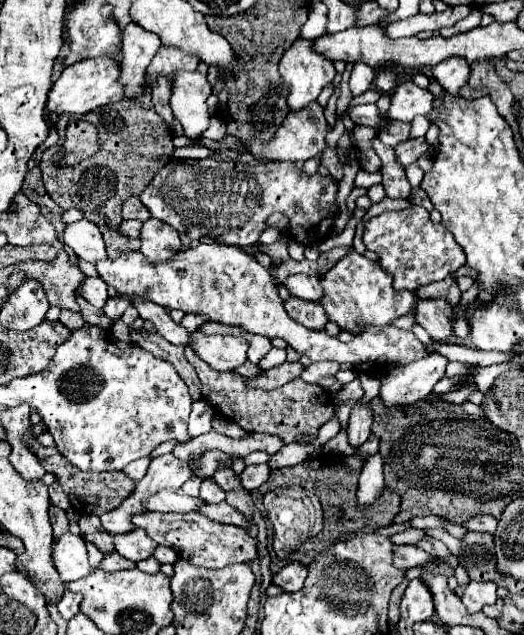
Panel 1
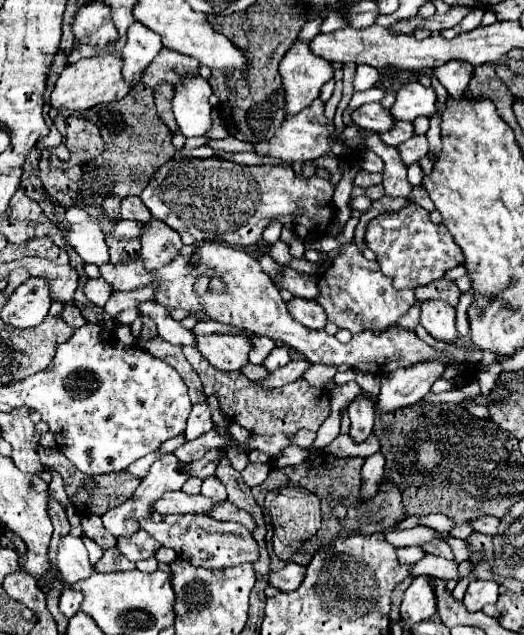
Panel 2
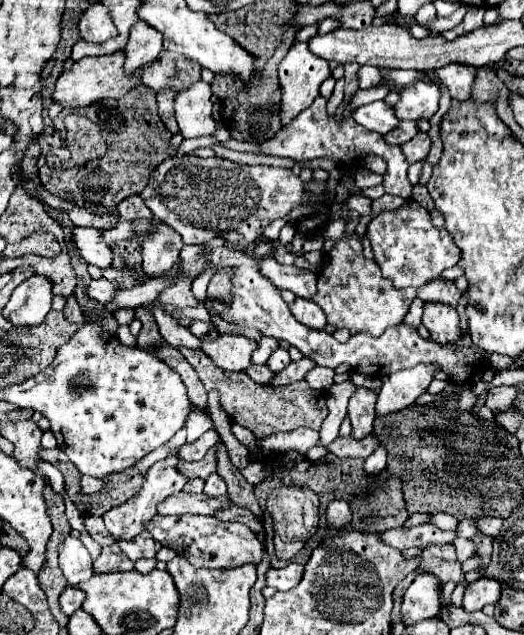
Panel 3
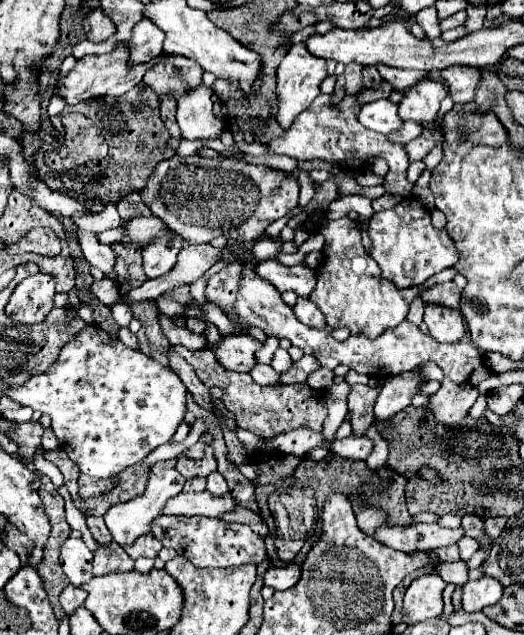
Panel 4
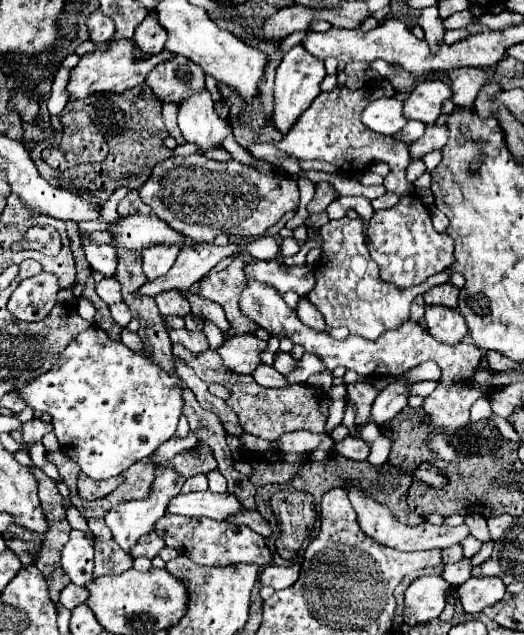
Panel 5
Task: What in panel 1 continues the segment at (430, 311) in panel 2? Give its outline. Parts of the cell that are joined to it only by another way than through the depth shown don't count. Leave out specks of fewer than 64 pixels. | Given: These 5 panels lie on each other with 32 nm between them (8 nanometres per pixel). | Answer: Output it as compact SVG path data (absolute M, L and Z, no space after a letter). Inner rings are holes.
M418 300L414 308L416 324L420 324L432 340L446 340L452 336L450 314L452 306L442 300Z

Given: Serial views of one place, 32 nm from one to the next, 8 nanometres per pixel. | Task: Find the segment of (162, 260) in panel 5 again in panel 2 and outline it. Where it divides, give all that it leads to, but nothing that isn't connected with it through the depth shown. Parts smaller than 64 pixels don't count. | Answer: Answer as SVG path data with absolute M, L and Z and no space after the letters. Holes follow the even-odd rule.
M154 218L146 222L146 230L142 230L140 242L142 242L140 254L144 256L144 264L150 270L170 264L182 248L182 240L178 232L162 224L162 220L154 220Z

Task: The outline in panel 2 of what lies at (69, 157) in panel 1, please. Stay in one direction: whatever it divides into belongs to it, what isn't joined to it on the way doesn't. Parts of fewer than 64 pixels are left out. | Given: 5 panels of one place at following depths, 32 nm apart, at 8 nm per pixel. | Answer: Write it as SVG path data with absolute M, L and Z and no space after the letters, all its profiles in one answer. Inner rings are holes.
M70 116L66 124L68 124L68 132L66 132L64 146L70 150L70 158L66 162L62 162L56 154L52 154L50 156L52 166L72 168L76 164L82 164L82 162L102 154L104 144L102 144L96 124L92 124L84 118L78 118L78 116Z

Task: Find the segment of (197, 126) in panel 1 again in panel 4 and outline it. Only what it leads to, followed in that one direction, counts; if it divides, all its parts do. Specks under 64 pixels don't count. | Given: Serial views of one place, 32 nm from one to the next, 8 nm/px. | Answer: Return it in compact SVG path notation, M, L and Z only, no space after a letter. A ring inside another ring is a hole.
M206 84L186 92L176 100L176 120L182 138L218 138L224 132L224 122L212 112L212 90Z

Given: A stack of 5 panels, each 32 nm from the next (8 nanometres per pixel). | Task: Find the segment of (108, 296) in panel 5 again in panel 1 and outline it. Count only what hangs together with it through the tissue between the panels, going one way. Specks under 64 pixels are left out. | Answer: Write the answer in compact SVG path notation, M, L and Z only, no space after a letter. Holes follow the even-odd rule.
M96 276L96 278L86 278L82 282L82 286L76 290L78 296L82 296L86 302L90 302L96 308L102 308L104 302L108 300L108 292L106 292L106 282Z

